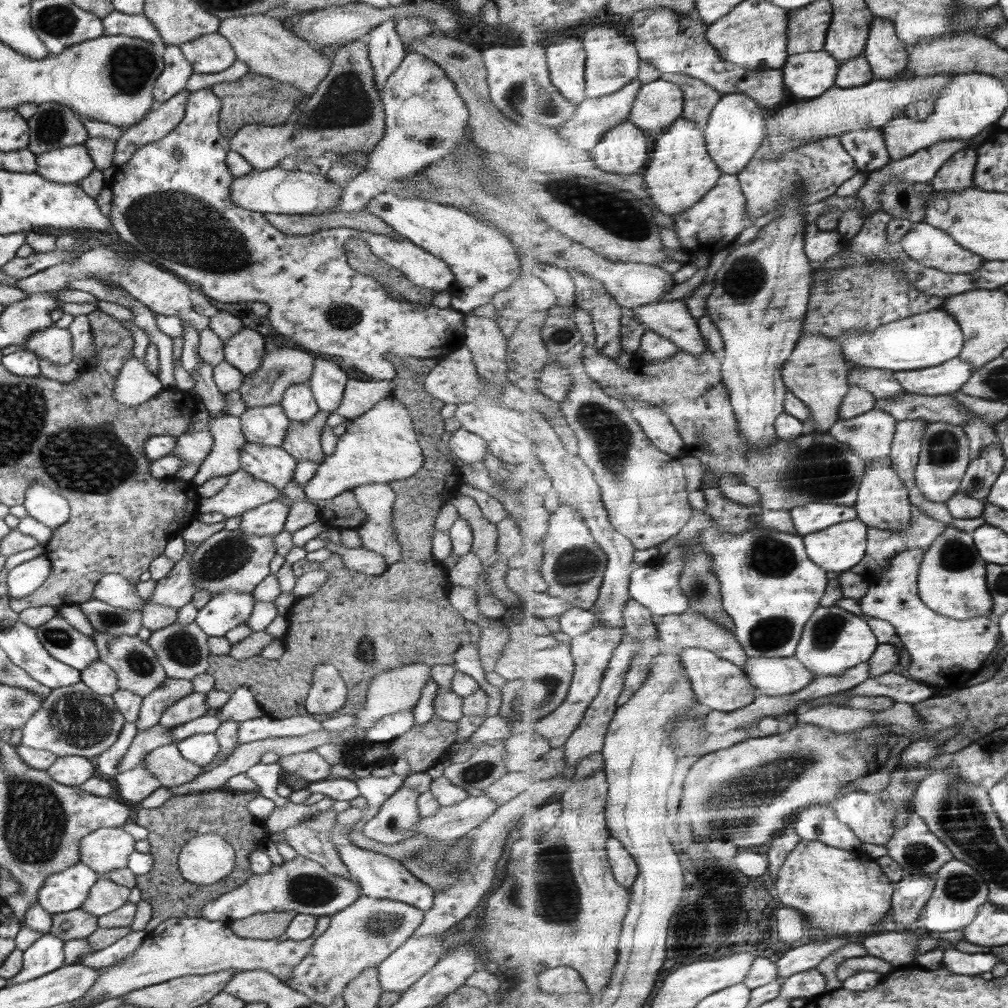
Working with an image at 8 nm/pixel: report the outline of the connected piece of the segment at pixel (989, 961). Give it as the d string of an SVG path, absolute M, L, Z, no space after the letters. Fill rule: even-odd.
M956 947L946 952L944 966L958 974L982 974L992 972L1000 960L994 954L966 954Z

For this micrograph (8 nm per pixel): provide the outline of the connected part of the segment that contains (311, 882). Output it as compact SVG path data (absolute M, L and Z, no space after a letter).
M296 856L282 865L274 865L266 874L254 875L245 884L217 897L218 900L206 904L201 909L201 916L206 920L229 923L248 918L260 912L294 911L315 917L329 917L343 908L350 906L362 895L361 888L355 880L344 880L330 874L322 865L318 865L304 856Z

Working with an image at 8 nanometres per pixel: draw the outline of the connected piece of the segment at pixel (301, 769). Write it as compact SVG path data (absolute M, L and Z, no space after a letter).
M315 749L293 755L279 755L277 763L284 772L294 773L310 783L331 778L332 765L328 764Z

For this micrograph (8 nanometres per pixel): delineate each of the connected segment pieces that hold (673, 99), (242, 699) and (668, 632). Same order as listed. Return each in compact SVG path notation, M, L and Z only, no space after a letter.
M659 78L642 87L630 121L647 133L657 135L681 119L685 108L686 97L681 85Z
M247 686L238 687L224 706L219 708L217 717L224 722L225 720L235 720L242 722L264 715L261 705L254 698Z
M689 608L682 614L673 614L664 617L664 624L660 626L661 644L664 654L678 653L681 655L687 648L707 648L717 652L720 656L726 657L728 660L734 661L736 664L745 668L749 653L746 652L744 645L738 640L735 631L730 631L722 625L710 620L707 616L694 612Z

